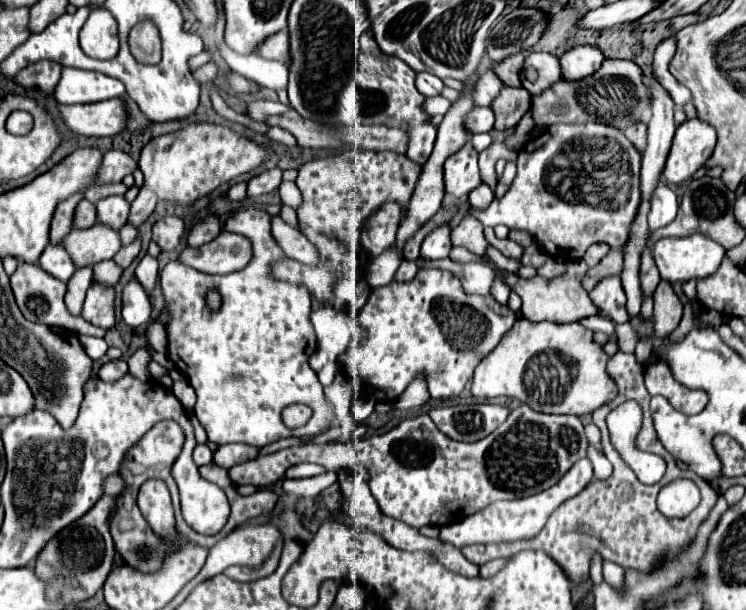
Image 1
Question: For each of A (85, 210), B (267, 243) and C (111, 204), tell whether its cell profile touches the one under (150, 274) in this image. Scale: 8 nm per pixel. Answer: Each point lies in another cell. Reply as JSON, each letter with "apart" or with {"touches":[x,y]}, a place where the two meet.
{"A":"apart","B":{"touches":[158,276]},"C":"apart"}

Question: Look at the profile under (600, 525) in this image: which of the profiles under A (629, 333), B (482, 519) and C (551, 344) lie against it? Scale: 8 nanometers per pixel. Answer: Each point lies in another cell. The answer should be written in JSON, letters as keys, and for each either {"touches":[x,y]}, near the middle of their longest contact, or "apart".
{"A":{"touches":[626,352]},"B":{"touches":[560,505]},"C":{"touches":[614,382]}}

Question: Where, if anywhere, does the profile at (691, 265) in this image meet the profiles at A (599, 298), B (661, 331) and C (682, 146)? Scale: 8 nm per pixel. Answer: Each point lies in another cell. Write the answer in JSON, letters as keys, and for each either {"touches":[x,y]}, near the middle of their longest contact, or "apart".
{"A":"apart","B":{"touches":[668,282]},"C":"apart"}

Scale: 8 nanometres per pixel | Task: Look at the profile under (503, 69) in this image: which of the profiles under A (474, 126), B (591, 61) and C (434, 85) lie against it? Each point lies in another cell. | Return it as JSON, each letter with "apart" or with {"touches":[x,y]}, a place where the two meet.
{"A":"apart","B":"apart","C":"apart"}

